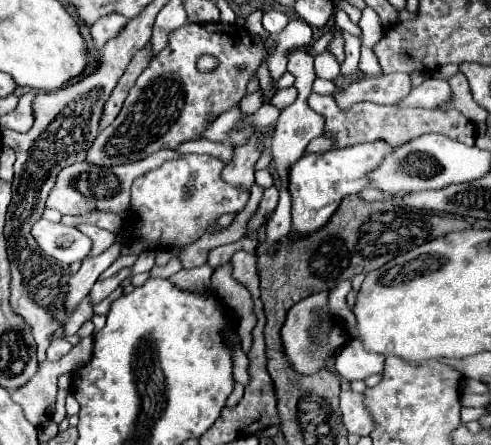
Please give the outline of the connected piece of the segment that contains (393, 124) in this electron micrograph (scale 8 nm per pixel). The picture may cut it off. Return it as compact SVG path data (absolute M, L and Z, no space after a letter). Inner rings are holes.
M311 93L307 99L309 107L317 113L321 113L327 119L325 133L333 135L337 139L335 147L349 147L357 143L377 141L383 139L391 147L403 145L413 137L419 137L423 133L443 133L451 137L453 141L473 145L473 123L457 109L417 109L417 107L397 107L397 105L377 105L377 103L355 103L349 111L341 111L331 95L319 95Z

